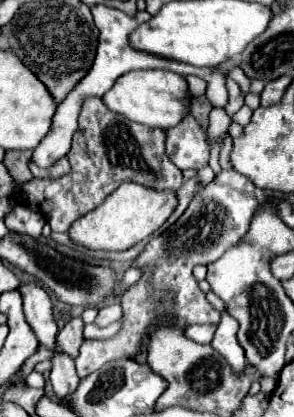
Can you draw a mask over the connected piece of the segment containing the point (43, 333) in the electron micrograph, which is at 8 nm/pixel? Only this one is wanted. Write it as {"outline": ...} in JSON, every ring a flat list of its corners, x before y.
{"outline":[[22,284,20,292,22,292,22,298,24,298,26,320,30,322,38,342,48,350,54,350,58,326,56,326,54,316,52,316,50,296,38,284]]}

